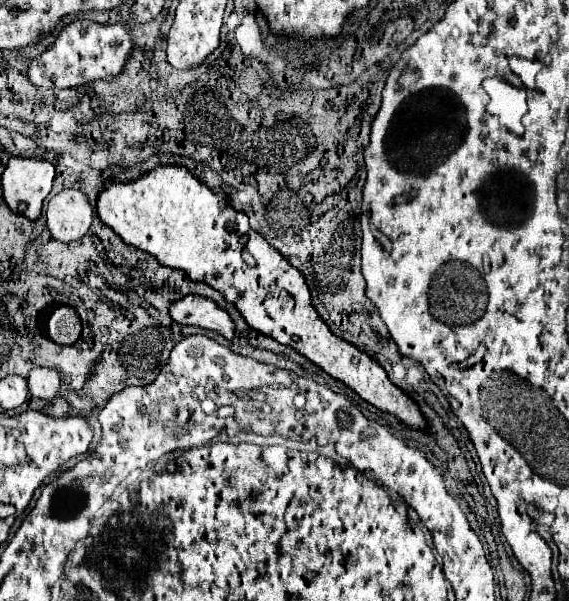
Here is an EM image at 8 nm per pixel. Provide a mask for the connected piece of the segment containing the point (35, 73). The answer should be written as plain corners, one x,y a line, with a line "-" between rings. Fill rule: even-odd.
79,20
69,24
59,34
55,44
31,62
27,76
33,86
49,90
87,86
97,80
109,82
123,72
125,64
131,58
133,48
135,48
135,38
131,36
131,28
127,22
97,24
89,20

